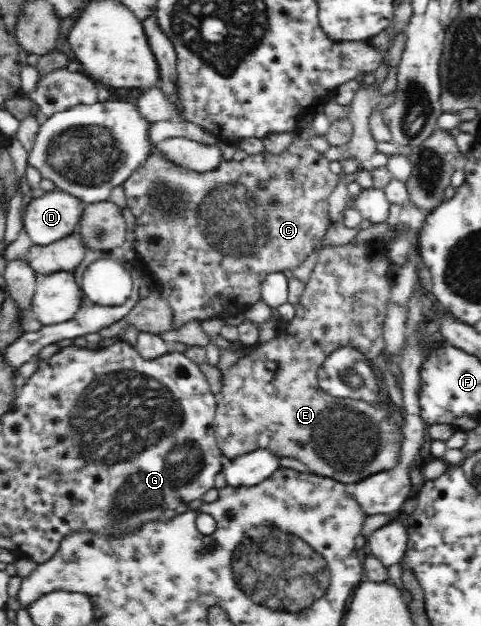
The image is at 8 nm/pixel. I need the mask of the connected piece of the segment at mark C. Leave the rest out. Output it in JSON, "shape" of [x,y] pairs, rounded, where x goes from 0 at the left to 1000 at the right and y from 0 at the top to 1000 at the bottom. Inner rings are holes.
{"shape":[[[615,220],[595,240],[580,246],[549,240],[545,244],[516,248],[503,259],[462,254],[447,270],[424,275],[378,270],[378,265],[351,262],[349,254],[341,254],[333,244],[333,240],[320,236],[318,244],[304,252],[301,264],[287,267],[279,278],[272,278],[270,284],[256,291],[256,302],[264,316],[264,331],[283,347],[285,363],[279,374],[283,374],[285,393],[281,401],[295,409],[297,431],[314,439],[314,457],[324,460],[337,476],[343,476],[347,484],[356,487],[360,524],[368,526],[376,521],[391,526],[412,511],[472,508],[503,502],[509,490],[543,479],[543,454],[549,450],[551,441],[565,438],[565,435],[607,433],[628,423],[667,390],[682,363],[692,356],[682,342],[684,316],[694,300],[713,286],[705,283],[703,275],[686,272],[682,265],[686,257],[674,251],[672,244],[653,240],[638,224]]]}

